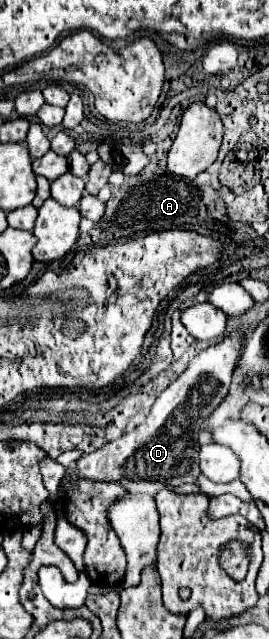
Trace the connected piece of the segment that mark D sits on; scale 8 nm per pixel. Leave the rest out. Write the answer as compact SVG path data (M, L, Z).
M233 331L217 345L193 357L187 369L157 397L145 423L121 435L119 439L103 445L101 449L89 453L87 457L79 459L77 473L93 481L133 479L133 481L159 481L173 487L183 483L195 483L195 477L201 471L197 465L199 429L205 427L207 417L227 397L233 371L243 351L243 341L245 335Z

